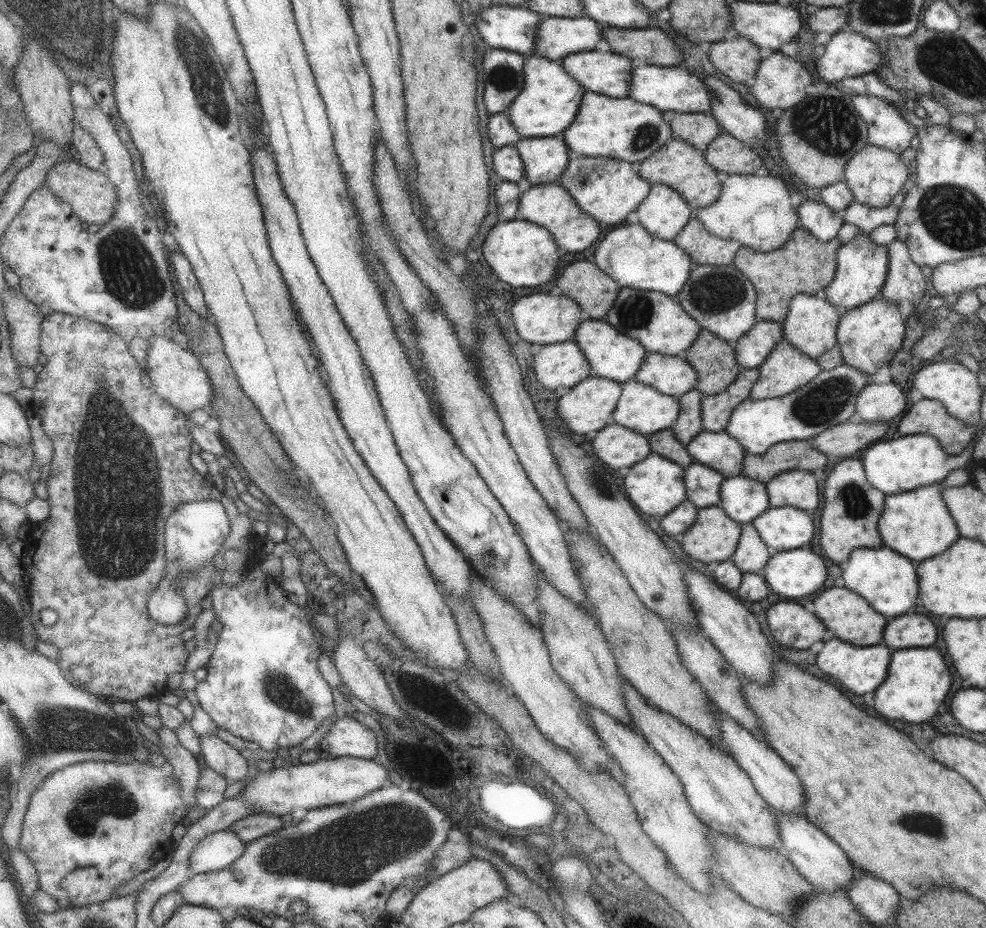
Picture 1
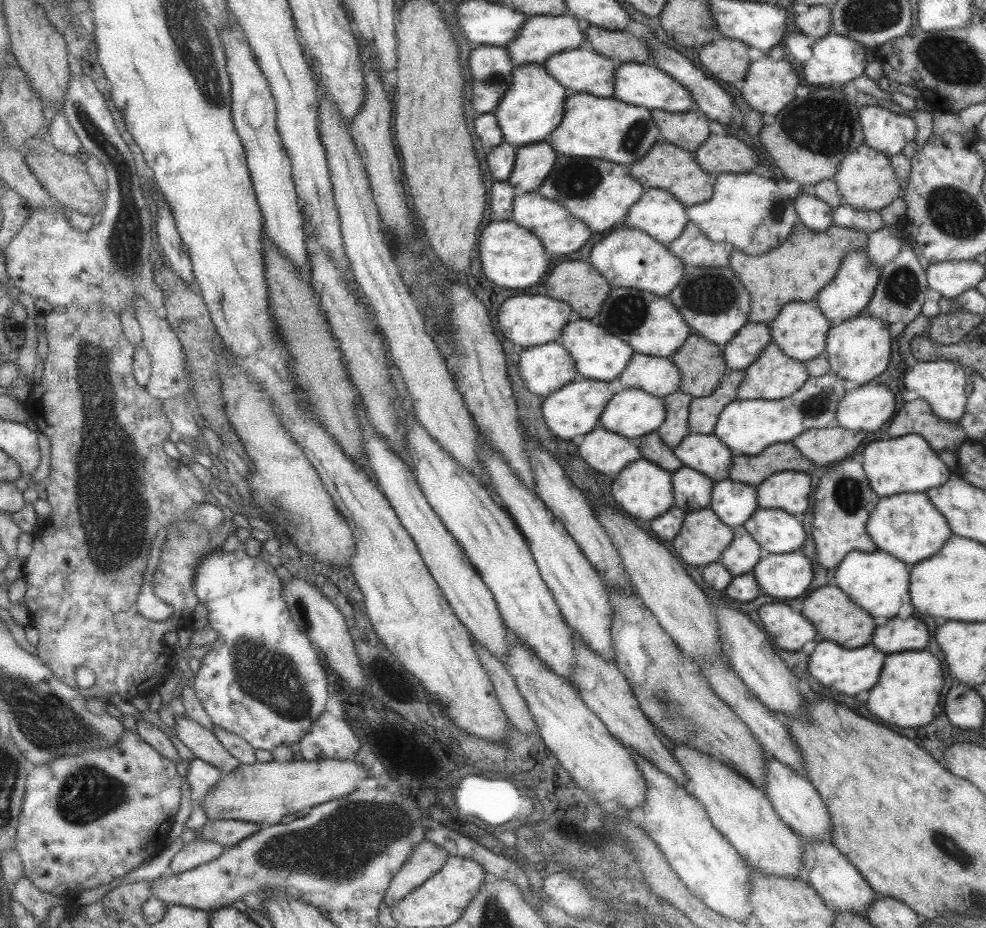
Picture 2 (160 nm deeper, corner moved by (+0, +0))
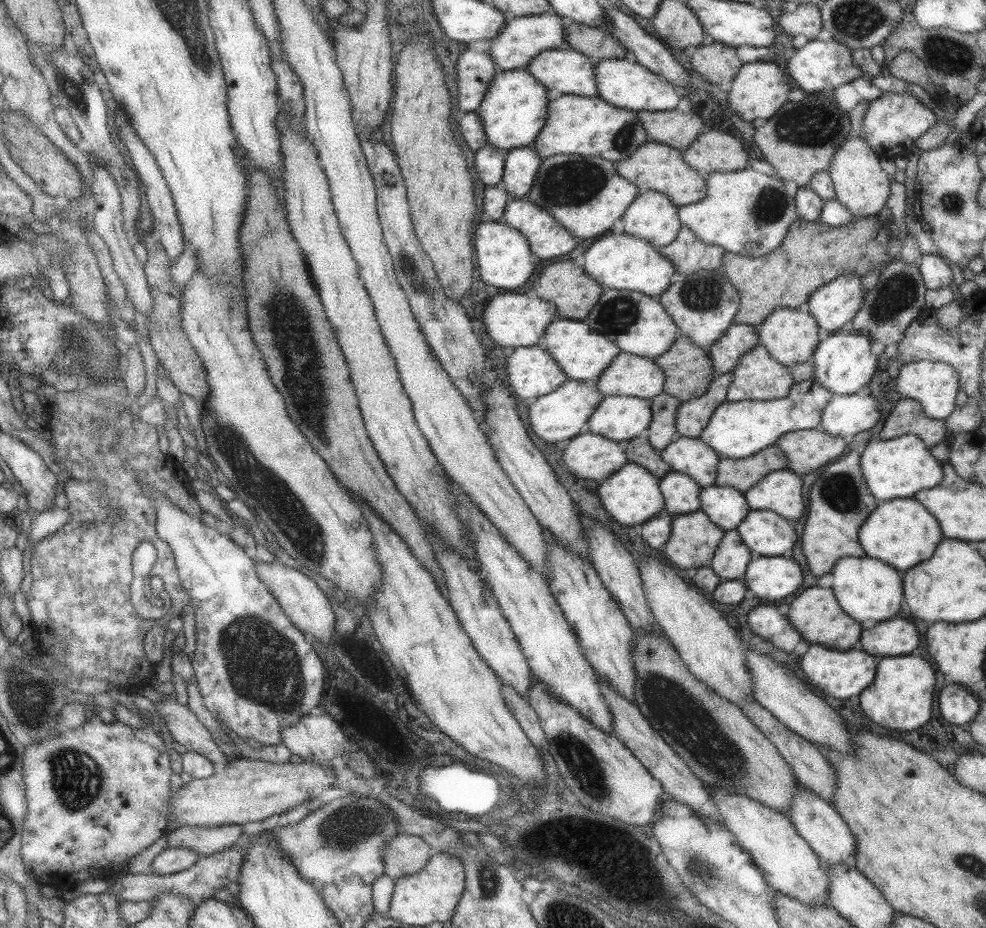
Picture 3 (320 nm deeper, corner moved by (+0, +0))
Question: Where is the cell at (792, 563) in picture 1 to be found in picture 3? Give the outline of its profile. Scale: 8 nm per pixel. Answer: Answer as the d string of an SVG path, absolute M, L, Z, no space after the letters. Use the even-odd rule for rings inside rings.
M761 556L749 561L741 578L744 587L759 598L777 600L791 594L803 576L801 568L787 556Z

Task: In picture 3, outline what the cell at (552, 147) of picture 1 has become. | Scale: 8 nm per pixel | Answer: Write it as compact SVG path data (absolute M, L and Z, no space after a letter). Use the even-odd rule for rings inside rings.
M531 146L513 148L506 151L503 158L503 177L501 185L510 195L510 201L524 199L535 182L537 168L542 159L535 155Z

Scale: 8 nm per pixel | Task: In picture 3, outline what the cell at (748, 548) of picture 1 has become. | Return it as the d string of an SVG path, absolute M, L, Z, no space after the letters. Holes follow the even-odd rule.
M735 529L726 530L708 567L722 580L735 580L742 578L750 560L750 550L743 544L739 533Z

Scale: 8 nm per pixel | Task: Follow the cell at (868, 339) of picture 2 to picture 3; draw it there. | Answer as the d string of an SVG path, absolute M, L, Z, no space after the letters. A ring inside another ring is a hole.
M842 327L816 344L810 360L812 379L833 395L843 396L863 392L875 372L879 353L880 349L871 343L864 332Z

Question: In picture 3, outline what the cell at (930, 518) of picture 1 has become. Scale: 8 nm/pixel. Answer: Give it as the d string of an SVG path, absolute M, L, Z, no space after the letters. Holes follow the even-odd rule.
M914 497L894 498L877 506L860 524L857 542L864 556L887 563L901 573L931 558L937 543L943 538L937 520Z

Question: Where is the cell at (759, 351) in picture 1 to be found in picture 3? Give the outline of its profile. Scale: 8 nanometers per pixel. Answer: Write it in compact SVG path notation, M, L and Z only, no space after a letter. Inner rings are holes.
M731 323L707 348L714 372L725 374L732 371L739 357L757 344L756 326Z

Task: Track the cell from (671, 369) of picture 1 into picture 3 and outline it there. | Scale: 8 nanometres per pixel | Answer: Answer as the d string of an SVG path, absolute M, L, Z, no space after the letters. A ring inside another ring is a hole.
M619 351L593 382L605 396L650 399L662 392L663 371L653 358Z

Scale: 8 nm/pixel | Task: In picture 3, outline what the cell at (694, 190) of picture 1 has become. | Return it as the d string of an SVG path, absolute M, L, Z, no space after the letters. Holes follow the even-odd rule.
M649 141L639 146L627 159L615 162L617 175L635 185L639 190L660 192L667 196L671 205L693 205L706 195L705 177L683 163L681 152L659 142Z

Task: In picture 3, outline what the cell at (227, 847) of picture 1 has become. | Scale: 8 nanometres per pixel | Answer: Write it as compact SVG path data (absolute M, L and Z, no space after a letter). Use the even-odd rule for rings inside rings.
M167 848L152 860L147 871L163 876L175 874L195 866L201 857L190 848Z

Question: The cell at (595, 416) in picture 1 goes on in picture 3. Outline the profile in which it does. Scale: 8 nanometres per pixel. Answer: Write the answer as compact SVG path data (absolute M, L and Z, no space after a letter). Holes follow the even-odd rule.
M567 379L555 390L538 396L529 406L529 426L543 442L566 442L586 430L587 420L602 398L603 394L596 389L593 382Z

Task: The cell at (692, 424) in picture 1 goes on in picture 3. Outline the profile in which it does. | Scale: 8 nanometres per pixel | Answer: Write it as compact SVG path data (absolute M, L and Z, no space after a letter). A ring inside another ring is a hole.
M663 392L650 398L651 422L641 434L651 448L664 449L676 437L675 409L681 401Z

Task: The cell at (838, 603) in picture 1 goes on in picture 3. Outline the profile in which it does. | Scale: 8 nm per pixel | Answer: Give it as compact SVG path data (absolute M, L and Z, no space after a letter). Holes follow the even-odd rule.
M811 586L811 588L805 588L797 598L793 598L789 602L786 616L791 627L799 631L801 639L808 644L817 644L824 648L837 651L852 649L851 646L858 642L857 638L861 634L859 624L855 624L855 620L851 620L847 614L841 612L841 607L838 605L831 587Z

